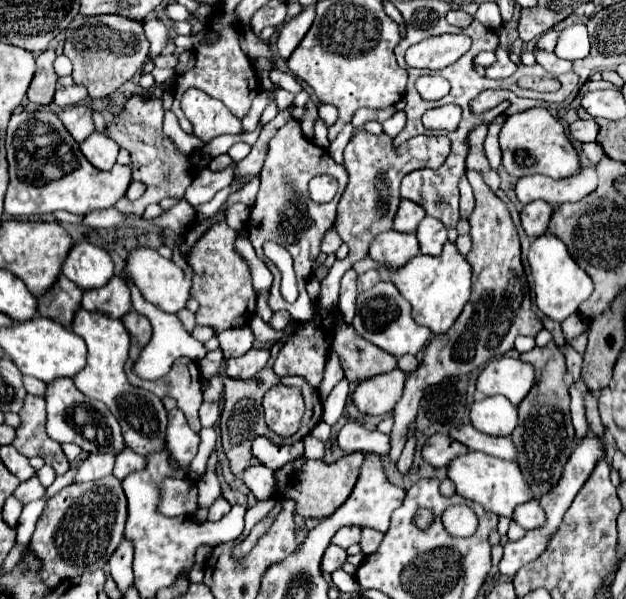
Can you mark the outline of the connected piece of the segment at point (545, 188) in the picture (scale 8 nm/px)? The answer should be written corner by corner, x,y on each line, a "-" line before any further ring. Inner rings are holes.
581,167
581,173
565,179
551,179
545,175
521,177
515,185
517,199
527,205
535,199
543,199
549,205
561,205
567,201
579,201
597,187
597,173
593,167

